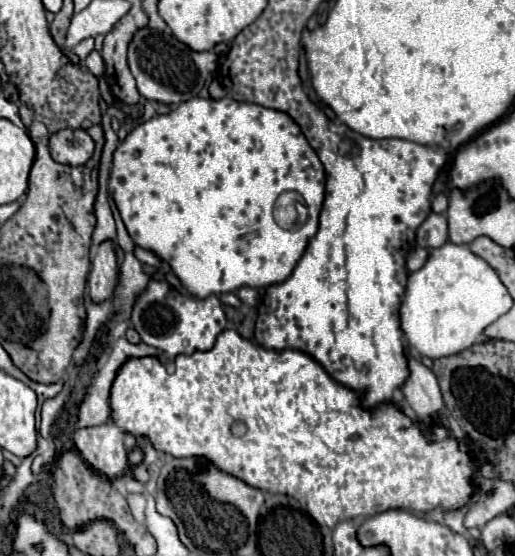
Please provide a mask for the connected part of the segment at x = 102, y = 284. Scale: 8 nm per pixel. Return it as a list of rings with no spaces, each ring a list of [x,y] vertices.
[[[105,240],[97,246],[97,256],[91,260],[89,274],[89,296],[93,302],[107,300],[117,282],[117,256],[113,250],[113,240]]]

